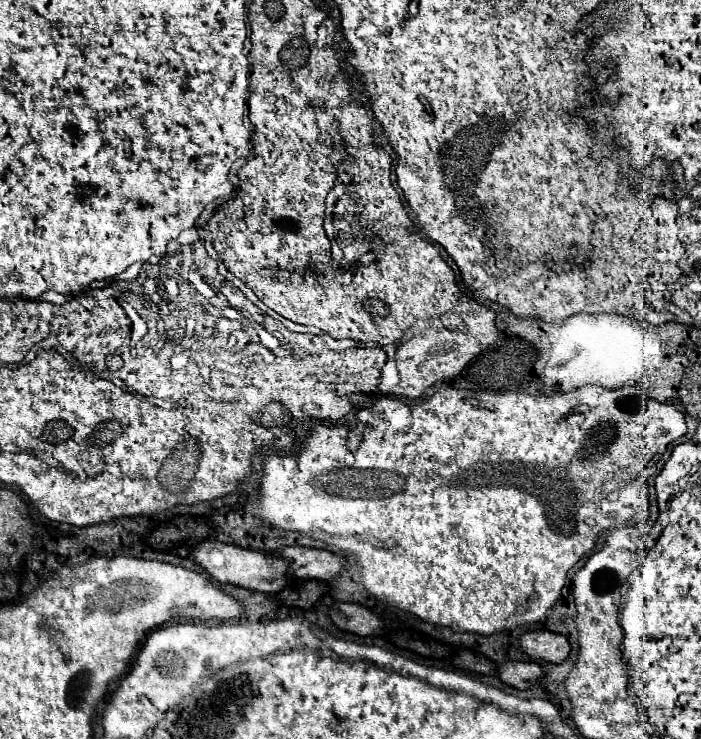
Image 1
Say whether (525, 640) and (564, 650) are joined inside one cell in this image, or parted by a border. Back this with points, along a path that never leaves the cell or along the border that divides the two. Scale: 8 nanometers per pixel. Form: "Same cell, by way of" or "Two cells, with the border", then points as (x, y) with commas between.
Same cell, by way of (561, 653)

